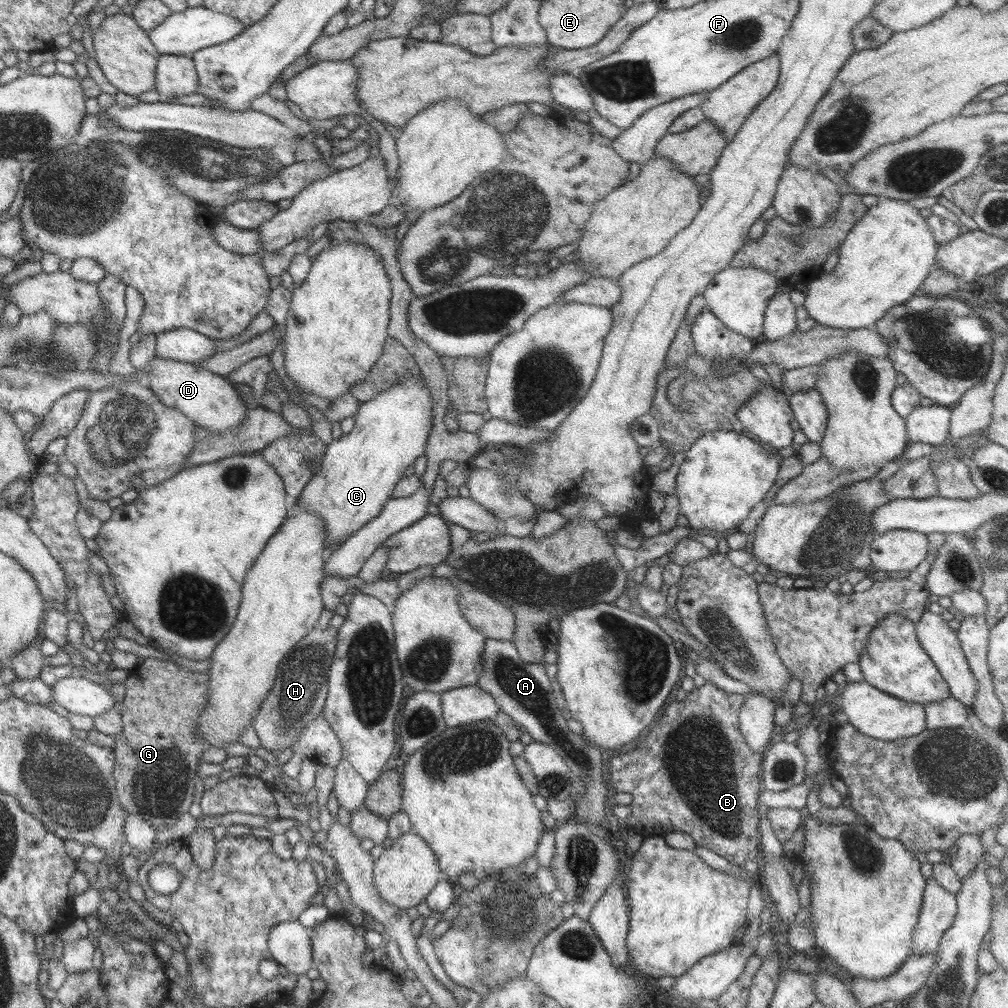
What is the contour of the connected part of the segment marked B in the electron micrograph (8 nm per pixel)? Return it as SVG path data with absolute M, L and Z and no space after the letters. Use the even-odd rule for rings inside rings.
M706 681L699 688L693 687L685 699L674 701L664 710L661 719L648 730L647 736L633 750L616 753L604 764L605 782L613 792L631 793L631 815L627 824L647 837L665 835L675 831L687 833L697 846L715 852L731 862L742 866L744 860L759 862L760 847L758 822L763 810L757 802L761 790L760 762L762 755L747 748L737 728L737 709L743 695L727 693Z

